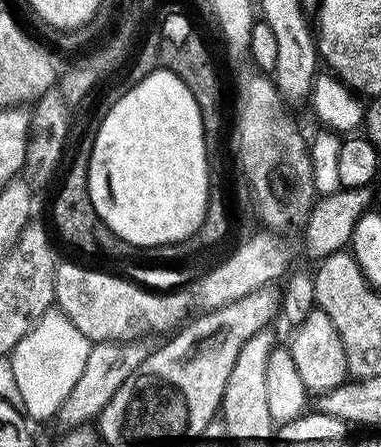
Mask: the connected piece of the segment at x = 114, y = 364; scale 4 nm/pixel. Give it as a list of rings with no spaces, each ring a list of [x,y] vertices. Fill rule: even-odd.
[[[137,340],[130,343],[118,343],[118,342],[103,342],[96,343],[90,352],[89,361],[85,366],[85,373],[81,376],[81,380],[78,381],[77,386],[68,400],[62,406],[62,410],[58,416],[58,423],[65,426],[67,430],[79,430],[86,427],[91,421],[96,421],[103,413],[104,408],[108,406],[113,400],[113,396],[120,390],[121,385],[125,384],[126,380],[129,380],[130,376],[133,376],[135,371],[147,360],[151,353],[150,346],[145,345],[144,341]]]

